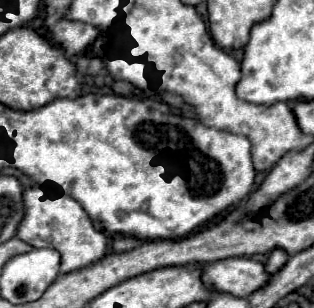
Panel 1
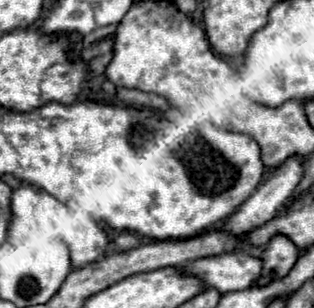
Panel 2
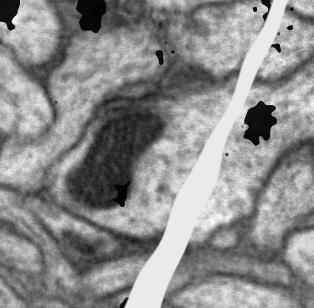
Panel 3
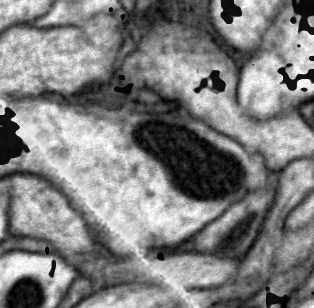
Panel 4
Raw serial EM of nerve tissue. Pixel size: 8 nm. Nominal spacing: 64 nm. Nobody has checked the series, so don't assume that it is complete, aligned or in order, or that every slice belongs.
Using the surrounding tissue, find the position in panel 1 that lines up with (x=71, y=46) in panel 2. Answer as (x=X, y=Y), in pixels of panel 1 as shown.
(x=77, y=42)

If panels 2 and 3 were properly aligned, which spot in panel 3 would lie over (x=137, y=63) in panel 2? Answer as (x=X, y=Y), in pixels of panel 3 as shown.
(x=144, y=55)

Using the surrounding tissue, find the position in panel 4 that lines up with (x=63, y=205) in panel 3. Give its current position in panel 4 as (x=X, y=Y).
(x=248, y=186)

